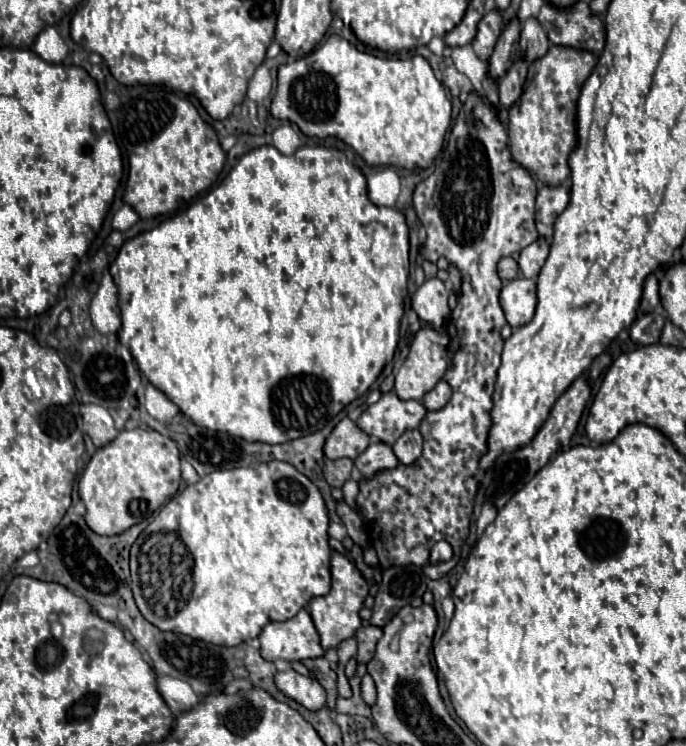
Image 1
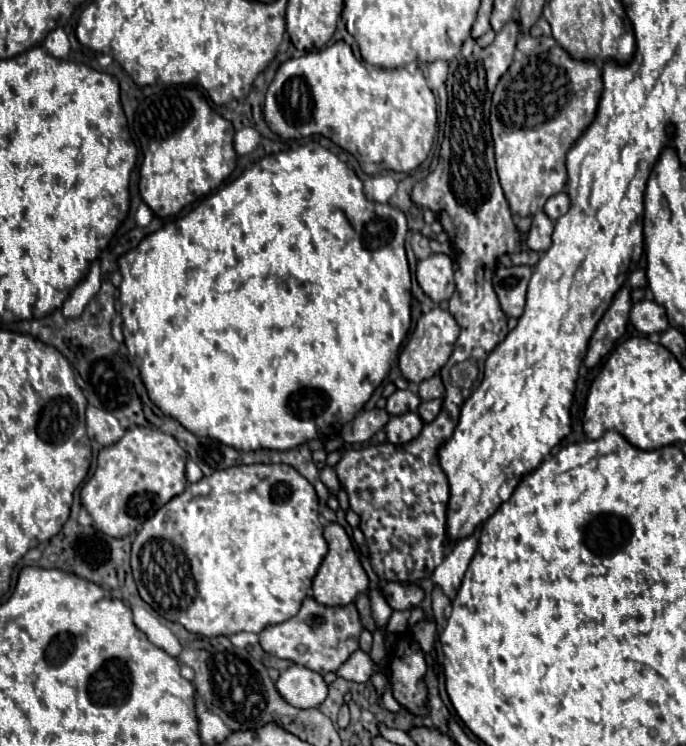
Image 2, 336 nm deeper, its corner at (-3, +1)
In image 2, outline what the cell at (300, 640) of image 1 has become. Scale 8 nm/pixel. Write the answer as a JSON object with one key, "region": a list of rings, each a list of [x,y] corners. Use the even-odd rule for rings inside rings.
{"region":[[[306,597],[302,601],[300,611],[294,617],[290,617],[284,623],[270,625],[260,633],[260,645],[266,653],[274,657],[288,659],[320,675],[326,675],[328,671],[338,671],[338,667],[358,649],[360,633],[362,633],[362,623],[354,603],[342,607],[328,607],[318,603],[314,597]],[[300,645],[306,647],[304,653],[298,651]]]}

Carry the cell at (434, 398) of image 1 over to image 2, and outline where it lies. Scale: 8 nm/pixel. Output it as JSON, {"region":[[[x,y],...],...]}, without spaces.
{"region":[[[434,375],[432,379],[422,381],[422,383],[420,383],[420,391],[418,391],[418,395],[420,395],[422,401],[430,401],[430,399],[442,397],[442,395],[444,395],[444,385],[442,385],[440,375]]]}

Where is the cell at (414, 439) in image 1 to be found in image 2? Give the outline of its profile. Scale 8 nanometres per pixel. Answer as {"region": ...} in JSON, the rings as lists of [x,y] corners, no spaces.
{"region":[[[432,399],[432,401],[422,401],[420,403],[420,417],[424,423],[430,423],[436,419],[436,415],[440,413],[440,407],[442,407],[442,399]]]}

